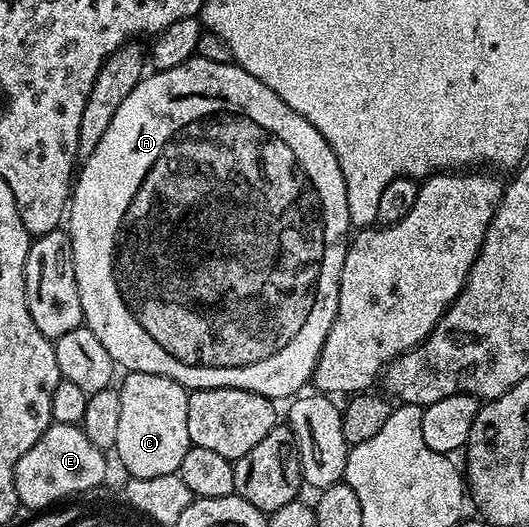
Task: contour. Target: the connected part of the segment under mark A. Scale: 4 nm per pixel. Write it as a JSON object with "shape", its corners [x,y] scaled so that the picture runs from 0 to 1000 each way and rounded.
{"shape":[[[365,106],[344,125],[329,125],[329,133],[312,137],[289,135],[274,142],[270,152],[238,178],[231,201],[223,201],[223,211],[216,214],[216,224],[208,239],[200,239],[200,254],[193,254],[193,269],[149,313],[147,332],[142,336],[132,385],[125,397],[125,438],[129,450],[136,454],[136,472],[140,474],[140,528],[147,535],[147,565],[155,565],[155,596],[159,615],[178,634],[185,634],[185,649],[200,657],[200,672],[221,693],[227,691],[242,706],[274,706],[276,710],[306,710],[329,725],[336,725],[344,734],[369,740],[374,736],[448,736],[450,740],[473,740],[480,748],[495,748],[516,763],[529,763],[535,751],[552,755],[569,742],[573,729],[580,731],[590,717],[590,704],[601,687],[601,672],[609,664],[609,649],[616,649],[616,634],[624,634],[624,619],[631,611],[631,596],[639,596],[639,543],[647,528],[647,497],[658,480],[662,461],[662,398],[654,391],[654,349],[647,338],[647,323],[639,315],[639,304],[631,285],[624,285],[624,273],[563,209],[548,209],[503,156],[488,156],[480,140],[457,133],[442,118],[422,121],[420,118],[397,118],[380,106]]]}

